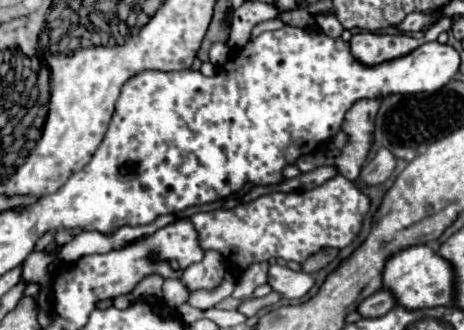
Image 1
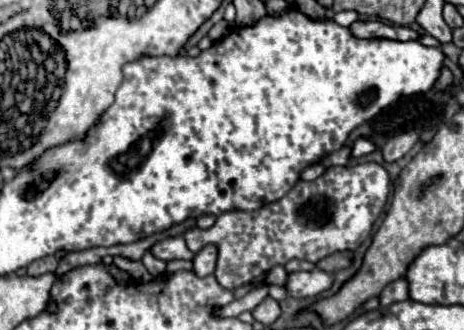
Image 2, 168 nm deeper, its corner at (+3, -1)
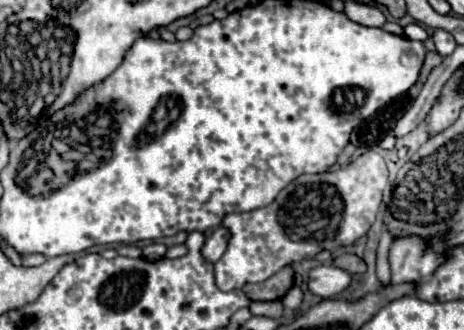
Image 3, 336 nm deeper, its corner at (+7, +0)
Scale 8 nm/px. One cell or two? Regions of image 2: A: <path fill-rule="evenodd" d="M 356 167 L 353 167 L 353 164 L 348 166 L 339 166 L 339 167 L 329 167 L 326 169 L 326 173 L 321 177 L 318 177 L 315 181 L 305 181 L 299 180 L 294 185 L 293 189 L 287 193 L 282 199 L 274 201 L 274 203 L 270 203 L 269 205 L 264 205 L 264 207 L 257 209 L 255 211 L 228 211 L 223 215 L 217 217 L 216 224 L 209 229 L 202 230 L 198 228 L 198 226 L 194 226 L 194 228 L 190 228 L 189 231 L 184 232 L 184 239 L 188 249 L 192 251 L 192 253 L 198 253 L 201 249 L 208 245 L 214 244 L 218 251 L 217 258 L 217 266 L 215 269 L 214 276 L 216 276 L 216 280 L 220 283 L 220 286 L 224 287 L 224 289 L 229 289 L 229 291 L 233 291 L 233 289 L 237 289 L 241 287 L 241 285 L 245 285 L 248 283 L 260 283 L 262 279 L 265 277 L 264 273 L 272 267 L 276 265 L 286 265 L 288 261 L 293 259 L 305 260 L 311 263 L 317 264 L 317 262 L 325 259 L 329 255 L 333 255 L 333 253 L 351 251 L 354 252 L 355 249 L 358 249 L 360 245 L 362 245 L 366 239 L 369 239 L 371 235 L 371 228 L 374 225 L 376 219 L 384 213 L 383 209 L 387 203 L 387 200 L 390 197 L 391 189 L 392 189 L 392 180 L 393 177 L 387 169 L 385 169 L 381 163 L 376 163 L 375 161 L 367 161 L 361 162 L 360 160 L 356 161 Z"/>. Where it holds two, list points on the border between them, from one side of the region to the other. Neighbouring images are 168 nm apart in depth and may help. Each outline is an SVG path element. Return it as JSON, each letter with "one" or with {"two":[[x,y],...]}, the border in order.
{"A":"one"}

